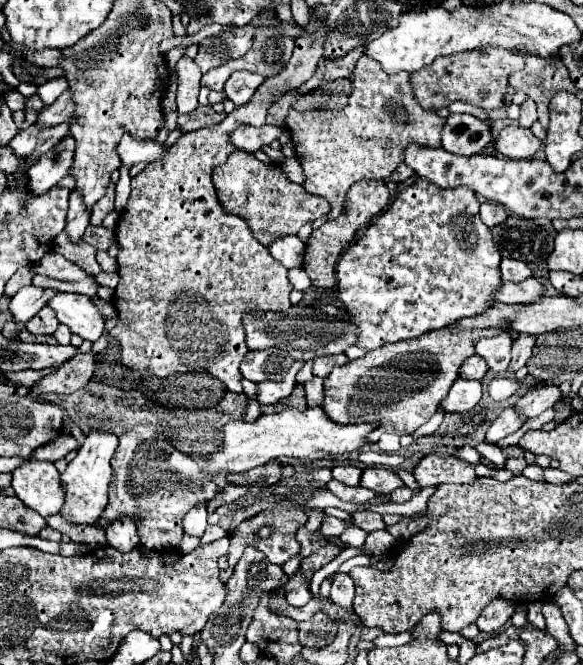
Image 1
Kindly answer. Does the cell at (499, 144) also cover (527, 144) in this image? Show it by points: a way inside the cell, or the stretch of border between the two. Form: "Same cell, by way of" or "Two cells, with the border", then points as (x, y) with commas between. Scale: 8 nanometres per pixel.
Same cell, by way of (513, 150)

